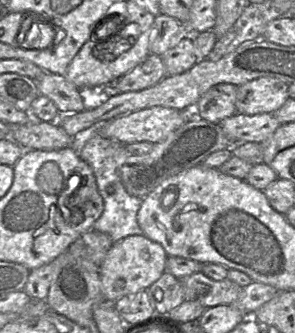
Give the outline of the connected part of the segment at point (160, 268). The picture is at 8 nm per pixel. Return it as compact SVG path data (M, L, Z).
M144 235L128 236L114 242L99 267L104 301L115 303L126 295L147 290L166 272L167 258L164 248Z

